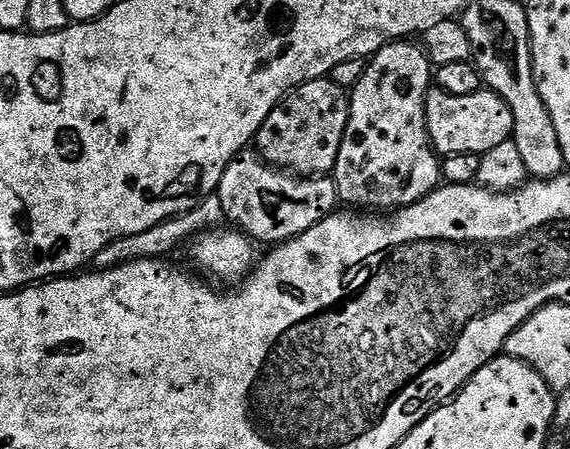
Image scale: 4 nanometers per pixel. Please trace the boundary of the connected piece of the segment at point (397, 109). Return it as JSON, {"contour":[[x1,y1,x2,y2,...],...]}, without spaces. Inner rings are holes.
{"contour":[[399,40,383,46,368,60,365,73,350,90,349,121,331,175,340,202,346,206,392,211,415,204,440,186,441,163,432,148,427,129,427,95,433,83,433,64,426,50,414,43,416,42]]}

